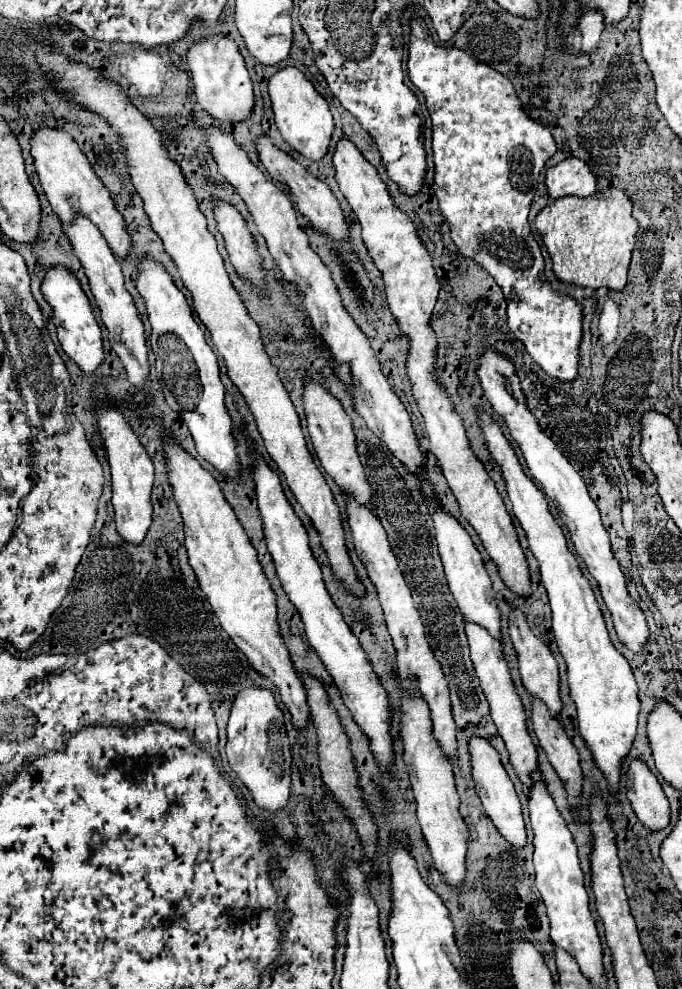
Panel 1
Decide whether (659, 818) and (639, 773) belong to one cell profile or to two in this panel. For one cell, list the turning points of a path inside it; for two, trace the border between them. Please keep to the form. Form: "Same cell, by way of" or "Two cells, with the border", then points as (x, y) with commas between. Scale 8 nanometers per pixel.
Same cell, by way of (659, 813), (643, 792)

